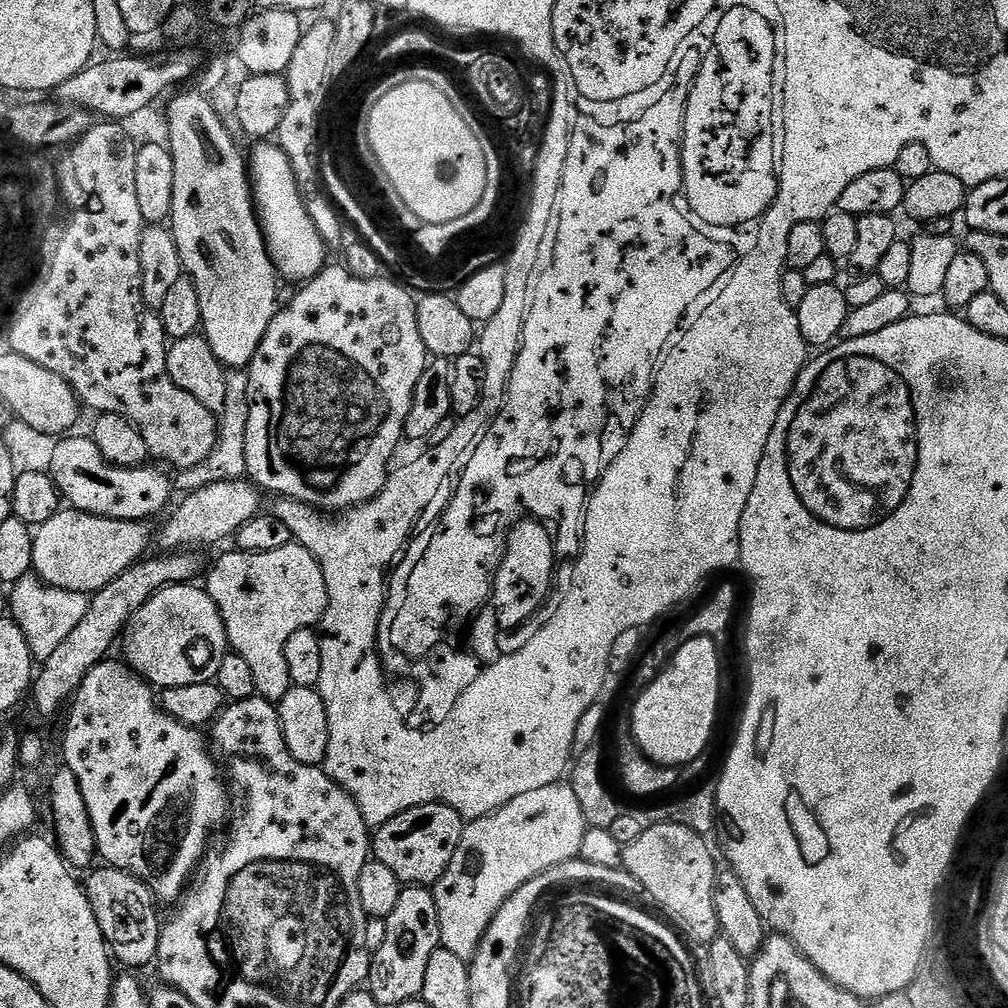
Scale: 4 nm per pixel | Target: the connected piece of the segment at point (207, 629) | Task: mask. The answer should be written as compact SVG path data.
M192 582L171 584L161 592L155 592L146 602L146 606L138 609L128 621L128 627L122 637L122 648L124 644L124 652L128 655L127 663L133 672L143 676L157 689L194 686L194 682L215 681L218 670L230 651L228 631L224 619L220 617L218 606L203 587L195 588L196 586Z

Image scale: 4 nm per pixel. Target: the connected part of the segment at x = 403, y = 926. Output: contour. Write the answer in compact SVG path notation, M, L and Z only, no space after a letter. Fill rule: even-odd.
M428 886L405 887L401 891L398 906L394 906L385 924L388 925L384 928L384 941L380 949L375 949L367 983L372 996L382 1006L403 1006L406 1001L417 999L423 993L430 954L441 947L438 906L433 889Z

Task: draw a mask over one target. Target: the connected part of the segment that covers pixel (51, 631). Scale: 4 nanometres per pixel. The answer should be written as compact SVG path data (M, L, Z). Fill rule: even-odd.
M29 574L23 576L17 584L11 585L12 612L10 618L26 634L26 640L32 651L33 661L43 662L70 638L74 626L86 618L89 597L82 592L71 592L61 588L52 588L45 584L39 576Z

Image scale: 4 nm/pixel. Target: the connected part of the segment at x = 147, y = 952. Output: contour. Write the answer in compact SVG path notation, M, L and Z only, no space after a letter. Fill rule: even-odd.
M100 866L91 873L88 884L86 880L86 891L88 901L94 910L94 918L98 918L98 926L102 926L102 934L106 938L109 949L117 961L120 960L125 964L125 969L136 970L132 968L144 968L150 965L156 959L156 951L158 950L158 942L160 941L160 930L162 927L162 916L156 913L156 900L153 889L144 880L126 871L125 868L113 868L111 866Z

